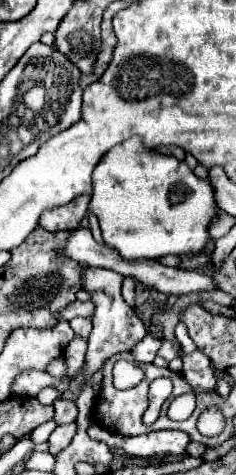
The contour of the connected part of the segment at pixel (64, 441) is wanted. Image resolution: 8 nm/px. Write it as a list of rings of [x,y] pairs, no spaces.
[[[76,422],[66,424],[66,426],[56,426],[56,430],[50,434],[50,454],[56,456],[60,450],[64,450],[64,446],[72,442],[76,430],[78,430]]]

